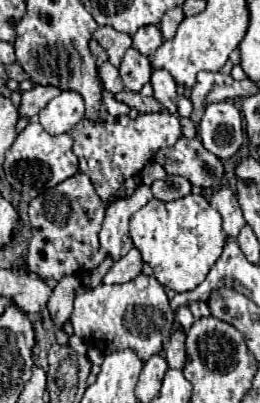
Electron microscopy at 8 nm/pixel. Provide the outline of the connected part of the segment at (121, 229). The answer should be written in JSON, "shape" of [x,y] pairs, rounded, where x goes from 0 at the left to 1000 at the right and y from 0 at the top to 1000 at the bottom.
{"shape":[[[562,457],[523,462],[508,486],[446,491],[408,516],[408,541],[385,571],[385,610],[400,630],[438,635],[446,645],[492,630],[508,615],[508,591],[492,581],[492,551],[523,521],[585,496],[585,471]]]}

